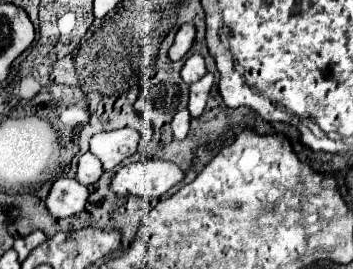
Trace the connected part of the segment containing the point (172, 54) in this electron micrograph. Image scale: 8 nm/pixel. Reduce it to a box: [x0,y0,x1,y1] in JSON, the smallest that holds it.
[168,23,196,61]

